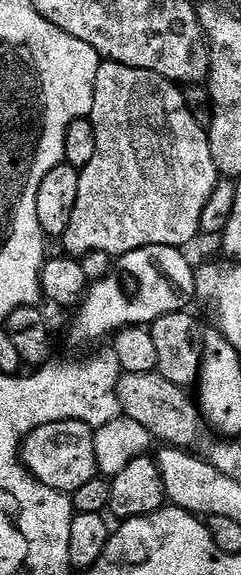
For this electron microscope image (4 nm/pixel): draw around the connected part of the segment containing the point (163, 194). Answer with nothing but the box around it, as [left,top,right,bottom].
[60,60,220,259]

